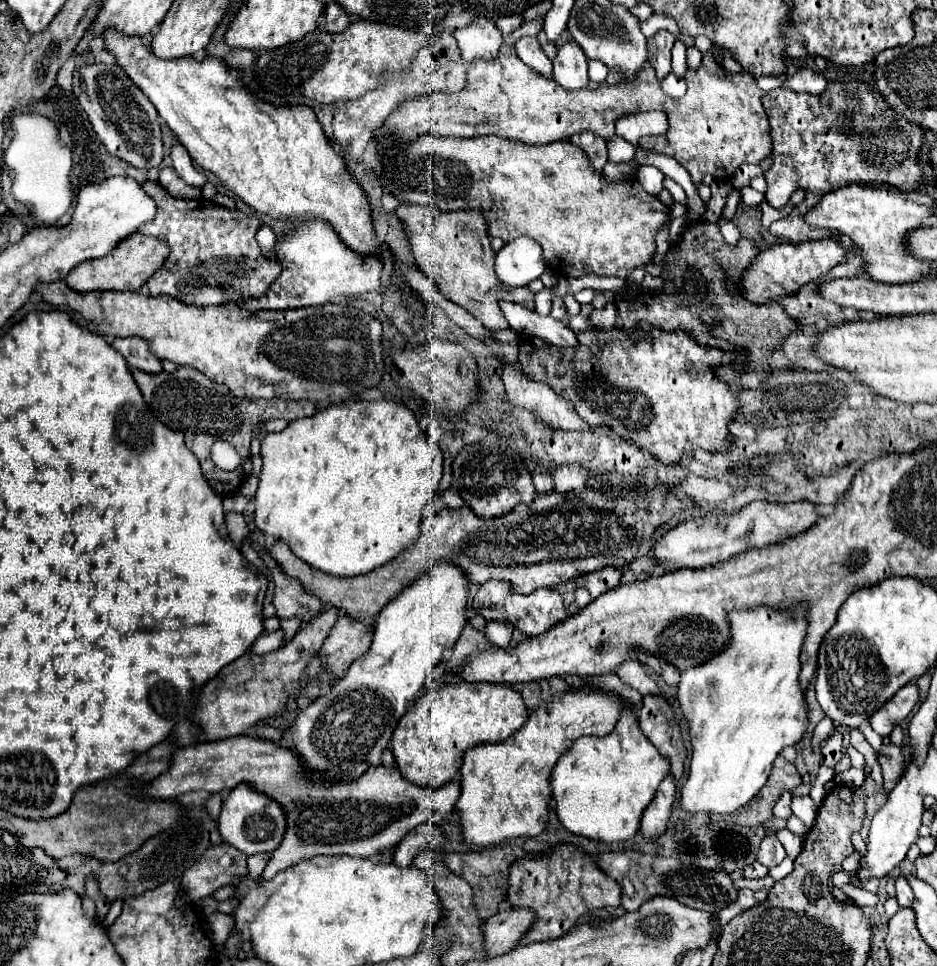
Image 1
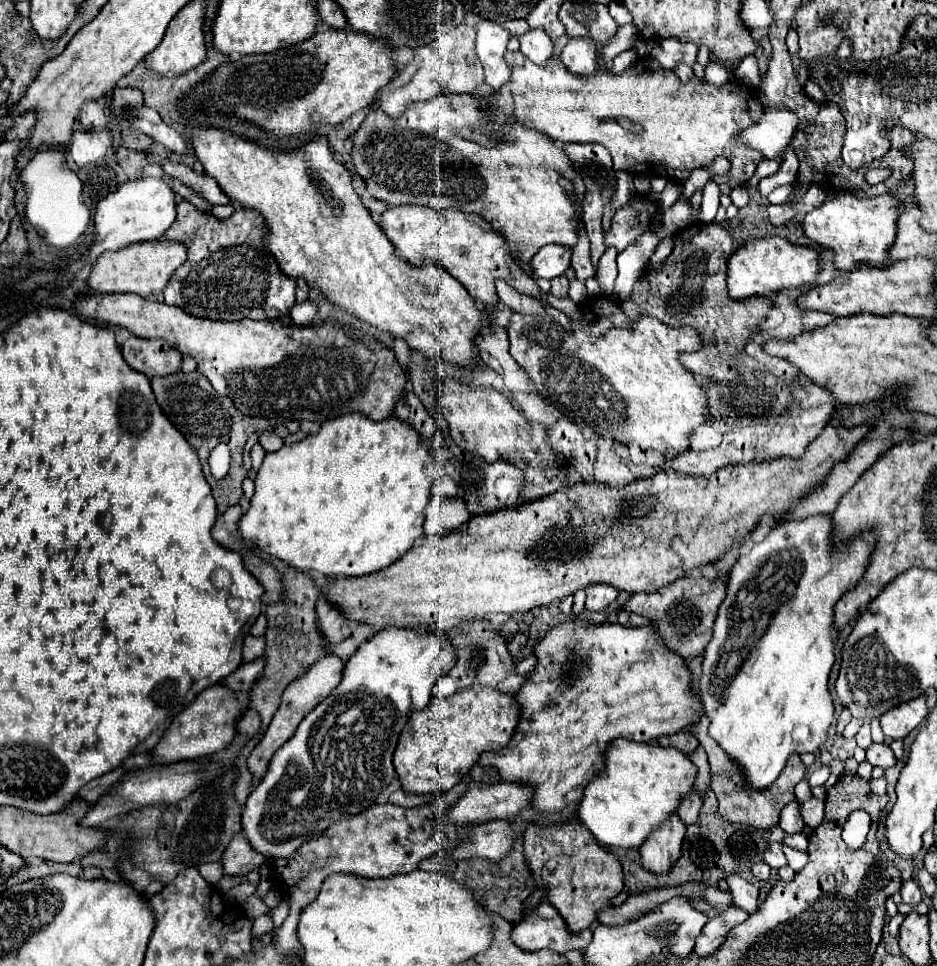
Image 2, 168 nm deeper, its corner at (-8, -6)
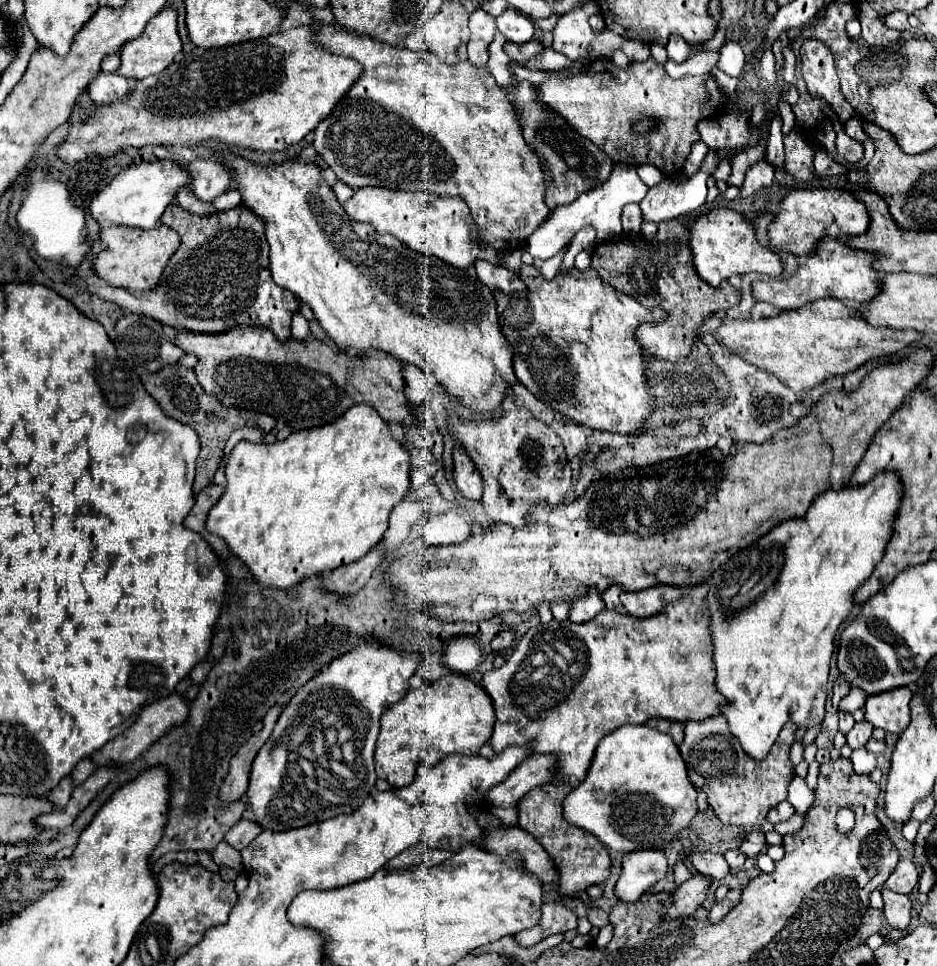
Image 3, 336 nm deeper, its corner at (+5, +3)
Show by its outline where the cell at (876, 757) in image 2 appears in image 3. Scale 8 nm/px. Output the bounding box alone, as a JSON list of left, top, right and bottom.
[847,721,873,749]

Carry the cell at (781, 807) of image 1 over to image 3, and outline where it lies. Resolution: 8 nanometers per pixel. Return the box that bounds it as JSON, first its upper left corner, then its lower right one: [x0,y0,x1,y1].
[767,801,795,825]

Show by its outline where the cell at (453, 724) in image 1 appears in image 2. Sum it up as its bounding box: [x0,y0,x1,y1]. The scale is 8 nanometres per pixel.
[394,686,520,794]

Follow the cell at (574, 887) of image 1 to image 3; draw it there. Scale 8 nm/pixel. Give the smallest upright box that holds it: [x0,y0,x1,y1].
[519,783,611,897]

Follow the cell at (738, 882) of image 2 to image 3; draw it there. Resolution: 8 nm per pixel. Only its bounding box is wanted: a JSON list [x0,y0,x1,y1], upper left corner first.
[691,853,731,881]

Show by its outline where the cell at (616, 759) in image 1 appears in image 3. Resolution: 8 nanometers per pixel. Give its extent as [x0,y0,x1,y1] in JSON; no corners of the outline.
[563,725,697,853]

